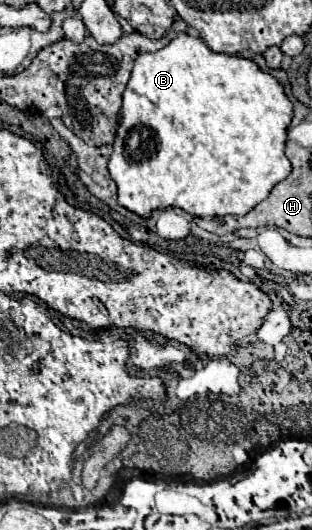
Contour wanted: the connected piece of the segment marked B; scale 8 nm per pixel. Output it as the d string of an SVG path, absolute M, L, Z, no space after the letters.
M186 33L176 35L164 49L156 53L142 53L134 61L134 69L130 75L130 81L122 93L122 109L120 109L120 125L114 139L114 151L108 161L108 171L114 183L118 185L118 205L126 207L132 213L138 213L142 219L148 219L152 211L166 209L166 207L178 207L194 217L220 217L220 215L246 215L250 209L254 209L260 201L264 201L272 187L280 181L284 181L290 175L290 161L284 155L284 143L286 143L286 129L292 119L292 103L284 95L282 85L266 71L260 71L258 65L250 59L236 57L236 55L224 55L214 53L206 47L206 43L198 37L190 37Z

